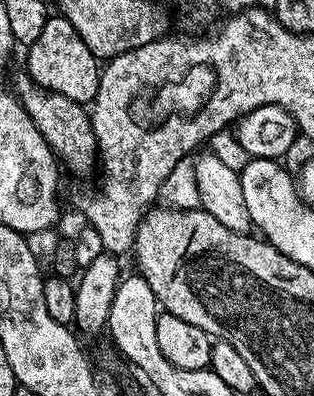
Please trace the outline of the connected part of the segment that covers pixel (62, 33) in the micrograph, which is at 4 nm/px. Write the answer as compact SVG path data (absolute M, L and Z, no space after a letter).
M51 16L47 24L43 24L43 32L39 32L39 40L30 44L26 54L29 55L25 58L24 69L37 86L82 104L92 103L93 97L99 92L102 71L99 60L91 48L83 44L79 32L71 28L66 18Z

